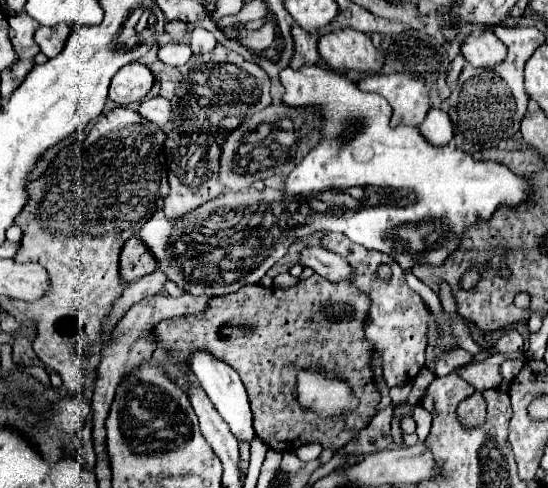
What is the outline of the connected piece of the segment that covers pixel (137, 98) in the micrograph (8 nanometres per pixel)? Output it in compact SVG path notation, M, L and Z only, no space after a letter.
M133 62L121 68L117 76L113 76L109 98L121 106L139 104L147 96L147 92L153 88L153 84L155 84L153 72L147 66Z

